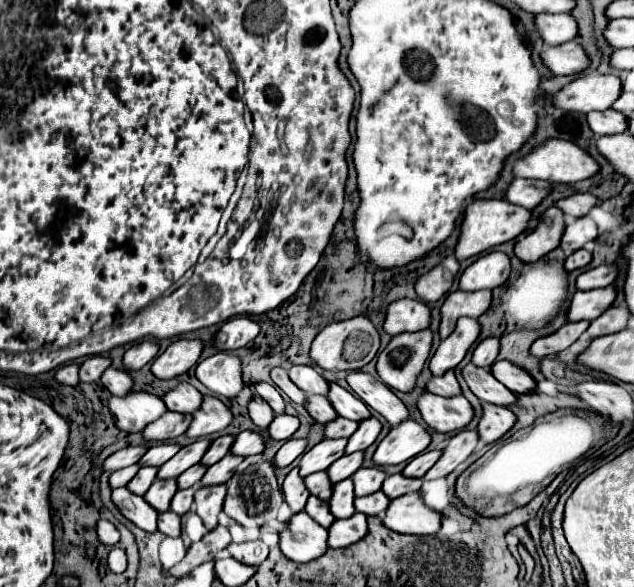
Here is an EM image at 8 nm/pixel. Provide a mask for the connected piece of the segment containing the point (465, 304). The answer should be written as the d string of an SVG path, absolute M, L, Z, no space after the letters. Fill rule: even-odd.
M487 289L473 293L465 291L449 293L441 307L441 325L439 325L441 339L447 339L453 333L459 317L477 319L481 313L485 313L485 309L489 309L489 301L491 301L491 291Z

